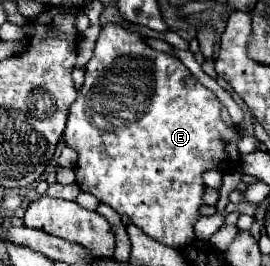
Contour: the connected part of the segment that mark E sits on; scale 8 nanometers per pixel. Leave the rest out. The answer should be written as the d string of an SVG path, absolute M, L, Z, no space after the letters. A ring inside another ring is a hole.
M114 23L104 25L102 31L100 31L100 37L96 41L94 55L92 55L92 59L86 65L86 81L84 81L82 89L78 91L76 101L70 107L68 123L66 123L66 129L64 129L64 135L62 137L64 137L64 143L78 153L78 163L74 167L78 187L82 191L92 193L94 197L98 197L98 201L114 207L120 215L128 215L130 221L136 223L146 235L150 235L152 239L156 239L156 241L160 241L160 243L164 243L168 247L174 247L174 249L182 249L182 247L186 247L186 243L190 243L194 239L194 223L200 217L198 207L202 205L202 191L204 191L202 173L208 171L208 169L232 171L240 163L238 161L240 159L240 153L236 149L238 139L240 139L240 133L238 133L236 127L228 127L222 121L222 117L220 117L220 103L218 103L216 95L210 93L210 89L206 89L202 83L198 83L192 77L192 73L186 69L186 65L182 65L180 59L174 59L168 53L162 53L162 51L156 51L156 49L148 47L142 41L142 35L132 33L132 31L126 31L124 27L114 25Z

